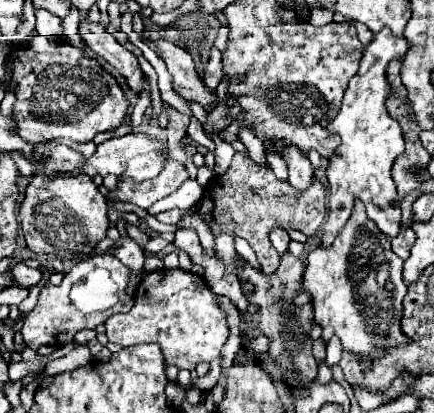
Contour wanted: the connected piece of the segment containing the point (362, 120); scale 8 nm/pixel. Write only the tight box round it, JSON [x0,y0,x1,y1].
[320,28,410,246]

